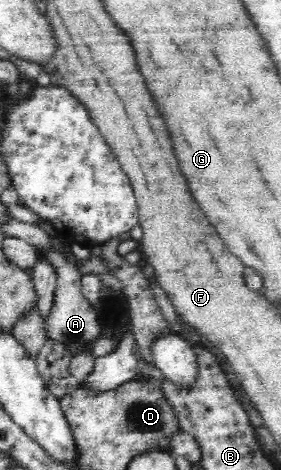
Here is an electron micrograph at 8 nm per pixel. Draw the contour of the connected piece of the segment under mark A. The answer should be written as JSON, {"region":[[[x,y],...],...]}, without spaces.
{"region":[[[50,251],[49,255],[44,256],[55,268],[57,274],[54,303],[44,323],[47,337],[54,341],[60,341],[71,352],[71,355],[87,353],[87,343],[100,337],[100,323],[97,320],[97,312],[91,307],[89,300],[83,296],[81,286],[83,275],[77,266],[68,263],[59,251]]]}

